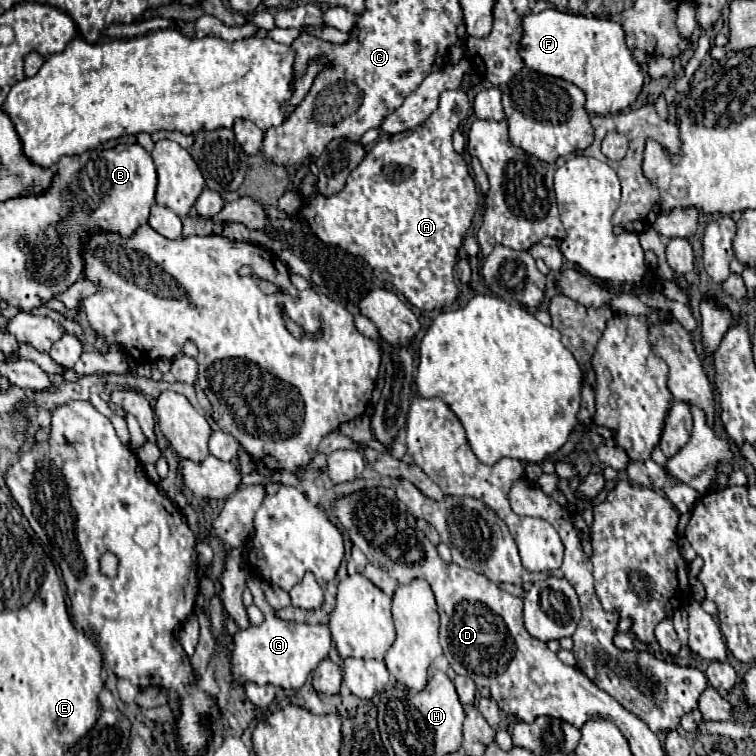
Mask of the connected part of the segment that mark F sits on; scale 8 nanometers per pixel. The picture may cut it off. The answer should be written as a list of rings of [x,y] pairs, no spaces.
[[[546,9],[546,11],[524,17],[522,25],[524,25],[524,37],[522,37],[520,57],[524,59],[526,67],[544,75],[566,79],[574,83],[576,87],[580,87],[586,95],[586,111],[594,115],[620,113],[628,109],[640,95],[644,87],[644,73],[640,65],[636,63],[632,51],[626,47],[624,29],[620,23],[610,19],[596,19],[596,17],[584,17],[584,15],[562,13],[556,9]]]

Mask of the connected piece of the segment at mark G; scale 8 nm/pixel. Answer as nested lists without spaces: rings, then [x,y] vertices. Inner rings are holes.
[[[252,577],[246,579],[246,587],[254,595],[254,605],[264,613],[262,625],[250,625],[244,631],[238,631],[238,635],[232,641],[232,675],[238,675],[240,683],[252,681],[256,685],[268,683],[282,689],[300,689],[308,679],[310,673],[318,667],[320,661],[324,661],[332,649],[330,629],[326,625],[310,625],[310,623],[294,623],[294,621],[282,621],[272,613],[272,607],[268,605],[264,591],[260,583]]]

